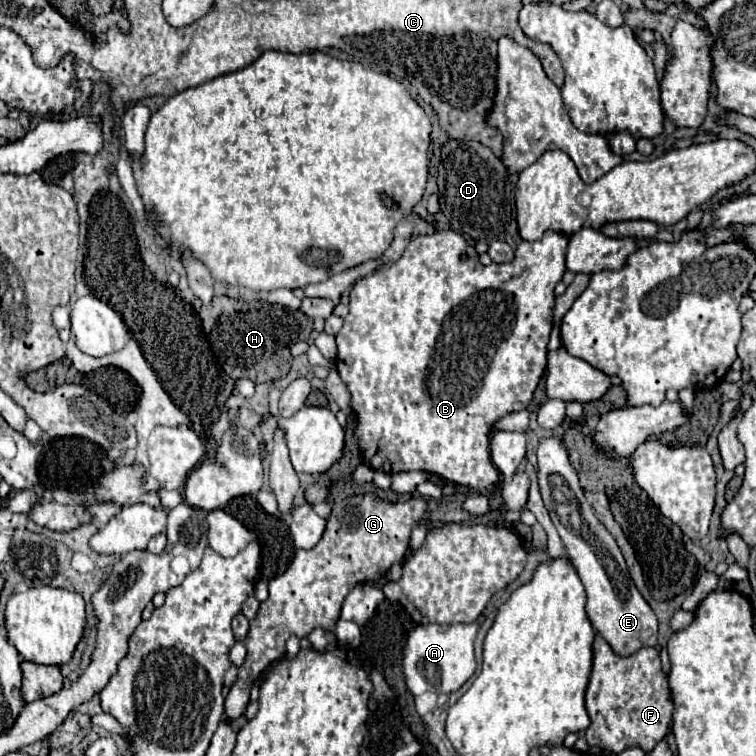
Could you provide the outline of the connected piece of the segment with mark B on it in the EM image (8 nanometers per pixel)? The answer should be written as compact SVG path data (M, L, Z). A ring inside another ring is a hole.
M435 231L431 235L419 235L415 237L403 257L395 261L389 269L375 271L363 279L359 279L353 289L351 289L351 303L349 303L349 315L345 317L343 329L337 333L337 371L347 385L351 393L351 407L357 417L357 445L363 455L363 463L367 463L375 471L383 473L401 473L401 471L415 471L423 469L429 473L439 475L441 479L449 483L457 483L463 487L469 487L473 491L485 493L491 485L499 481L499 471L491 461L489 455L489 433L495 425L497 419L513 413L527 409L533 391L539 383L539 379L545 373L547 365L547 341L551 333L551 319L553 319L553 305L555 305L555 295L553 289L557 281L561 281L565 273L565 249L567 249L567 235L563 233L553 233L547 231L539 241L529 243L521 241L515 251L515 259L511 263L491 263L491 265L481 265L479 255L475 247L469 247L465 239L451 231Z

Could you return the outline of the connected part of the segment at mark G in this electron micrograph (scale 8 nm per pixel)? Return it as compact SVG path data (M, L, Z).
M375 493L347 497L335 505L327 519L323 539L309 551L297 551L289 569L269 581L269 599L261 603L257 615L249 621L249 633L245 637L247 659L239 667L239 677L225 697L225 717L231 717L231 725L237 725L245 715L251 687L267 667L285 657L285 643L291 635L307 637L315 627L333 631L347 593L357 583L383 579L391 565L405 559L411 529L425 511L427 503L421 497L385 503Z

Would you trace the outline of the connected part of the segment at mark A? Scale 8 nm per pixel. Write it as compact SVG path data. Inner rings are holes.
M477 623L465 625L419 625L411 631L405 645L405 657L403 657L403 671L407 687L413 695L421 695L425 691L433 693L453 693L457 691L473 673L477 667L473 643L477 637Z

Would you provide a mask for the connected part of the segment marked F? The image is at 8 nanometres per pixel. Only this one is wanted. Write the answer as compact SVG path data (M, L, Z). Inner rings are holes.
M595 633L593 671L587 685L585 705L591 717L591 725L585 731L589 747L607 749L617 755L629 747L641 747L645 753L651 753L663 739L667 739L675 711L669 681L661 669L659 651L655 647L641 647L633 655L621 657L599 633Z

